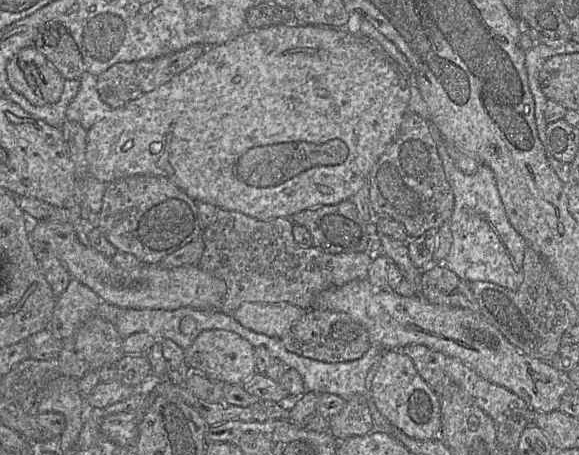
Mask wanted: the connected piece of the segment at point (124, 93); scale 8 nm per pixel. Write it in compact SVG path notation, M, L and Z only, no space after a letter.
M194 44L155 59L116 63L97 76L99 97L112 109L123 107L128 102L170 81L174 76L191 66L207 48L209 46Z

